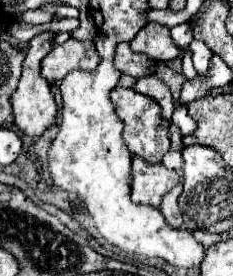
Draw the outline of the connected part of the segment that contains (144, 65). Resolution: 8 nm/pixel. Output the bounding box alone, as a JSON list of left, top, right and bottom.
[115,42,157,78]

